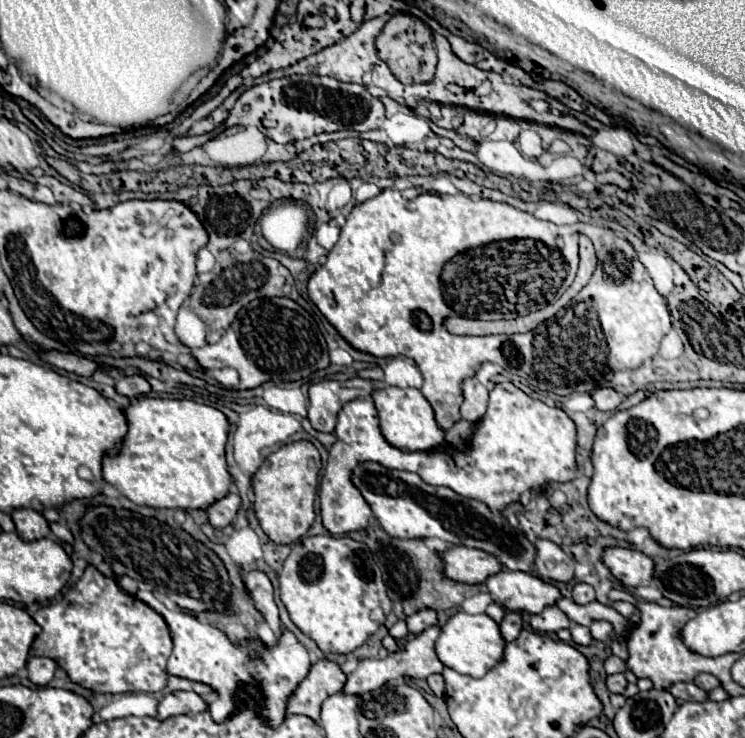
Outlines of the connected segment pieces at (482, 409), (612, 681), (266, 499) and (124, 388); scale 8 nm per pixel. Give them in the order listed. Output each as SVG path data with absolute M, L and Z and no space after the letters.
M478 378L464 380L462 390L464 390L464 402L460 406L460 416L470 422L482 420L488 408L488 390L480 384Z
M610 674L606 678L606 686L610 692L616 692L616 694L622 694L624 688L626 688L626 678L624 674Z
M300 440L272 452L254 474L254 514L274 544L294 544L312 526L320 466L320 452L314 444Z
M136 374L122 378L122 380L116 384L116 390L118 390L120 394L128 396L128 398L132 398L132 396L146 396L146 394L152 392L148 380L146 380L144 376L136 376Z

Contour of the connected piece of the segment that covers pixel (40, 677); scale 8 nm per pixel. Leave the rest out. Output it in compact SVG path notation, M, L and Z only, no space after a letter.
M32 656L28 660L28 678L30 682L34 682L36 686L46 686L52 678L54 678L54 670L56 670L56 662L52 658L38 658Z

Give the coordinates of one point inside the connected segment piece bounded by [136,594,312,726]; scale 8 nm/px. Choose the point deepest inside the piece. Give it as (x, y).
(202, 653)

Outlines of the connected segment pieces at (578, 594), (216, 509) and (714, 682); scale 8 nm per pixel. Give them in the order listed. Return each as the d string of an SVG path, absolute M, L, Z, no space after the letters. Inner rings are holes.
M576 582L574 590L572 590L572 600L576 604L588 604L592 600L596 600L596 592L590 584L584 584L584 582Z
M230 490L228 496L224 496L224 500L216 500L216 504L210 504L206 508L208 522L216 528L224 528L224 526L232 524L238 506L240 506L240 496L236 490Z
M698 674L698 676L694 678L694 684L696 684L698 688L702 688L702 690L712 690L712 688L720 686L718 678L714 678L712 674Z

